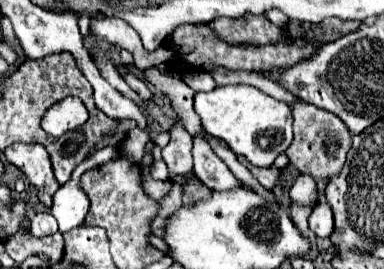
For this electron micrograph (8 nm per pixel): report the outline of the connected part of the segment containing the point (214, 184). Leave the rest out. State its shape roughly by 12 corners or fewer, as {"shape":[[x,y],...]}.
{"shape":[[194,138],[194,176],[210,190],[240,184],[204,138]]}

